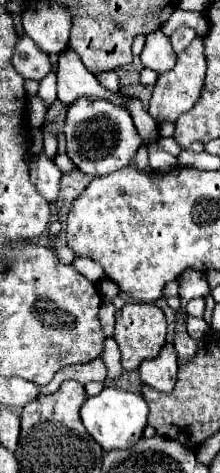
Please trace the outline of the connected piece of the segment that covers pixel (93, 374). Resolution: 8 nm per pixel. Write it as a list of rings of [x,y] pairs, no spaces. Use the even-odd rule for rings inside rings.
[[[96,359],[96,361],[90,361],[90,363],[84,363],[84,365],[72,365],[72,367],[64,367],[60,369],[54,379],[40,387],[40,395],[50,395],[54,391],[58,391],[58,387],[68,381],[68,379],[74,379],[78,381],[80,385],[86,385],[90,381],[104,381],[106,379],[106,367],[102,363],[102,359]]]

